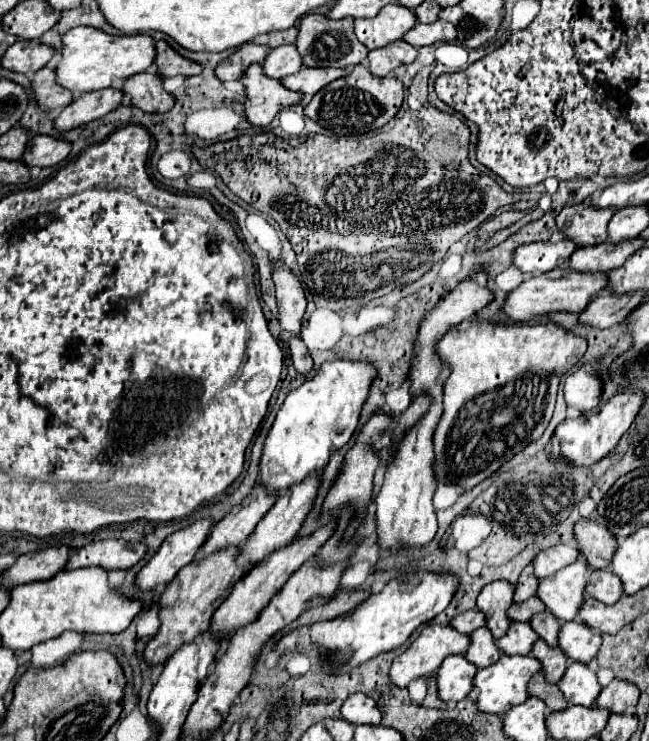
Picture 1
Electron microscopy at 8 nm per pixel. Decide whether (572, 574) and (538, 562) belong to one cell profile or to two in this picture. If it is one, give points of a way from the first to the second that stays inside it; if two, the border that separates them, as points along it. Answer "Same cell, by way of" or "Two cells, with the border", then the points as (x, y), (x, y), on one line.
Two cells, with the border (539, 580), (546, 579), (556, 572), (563, 570), (563, 567), (571, 565), (580, 556)

